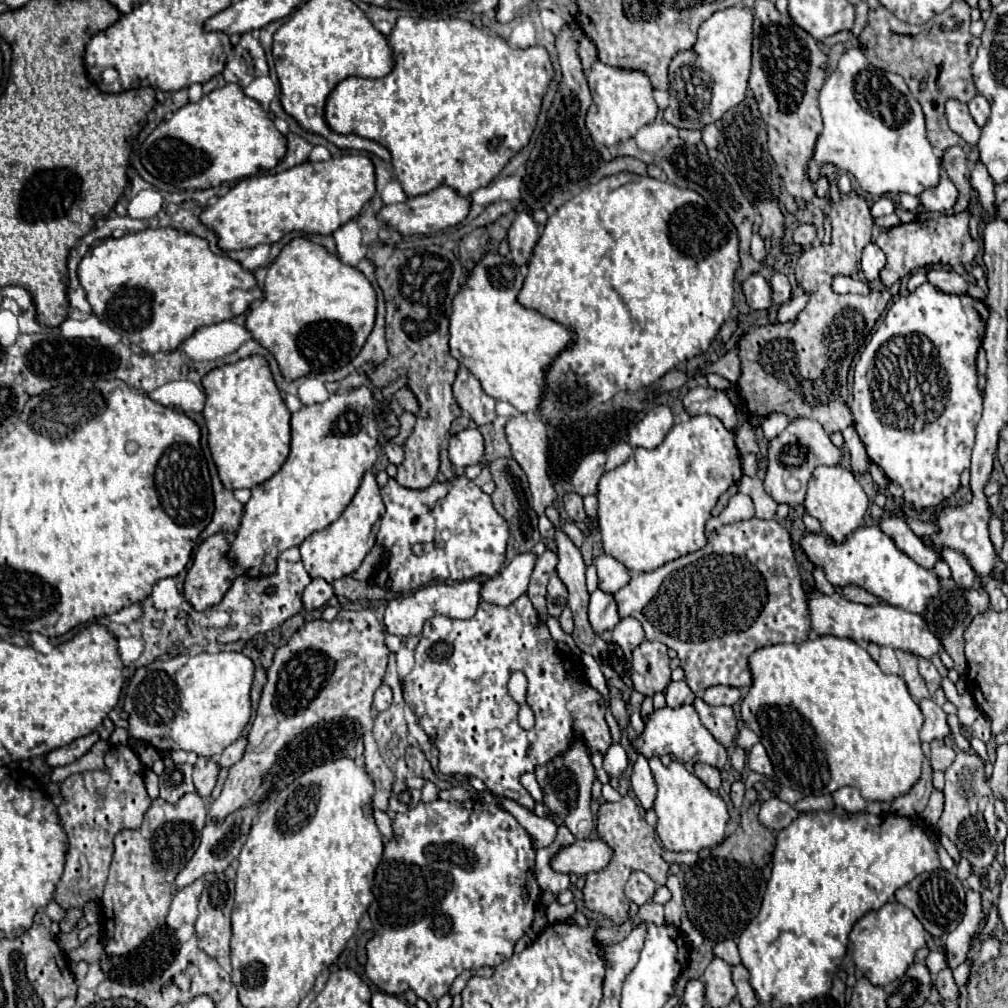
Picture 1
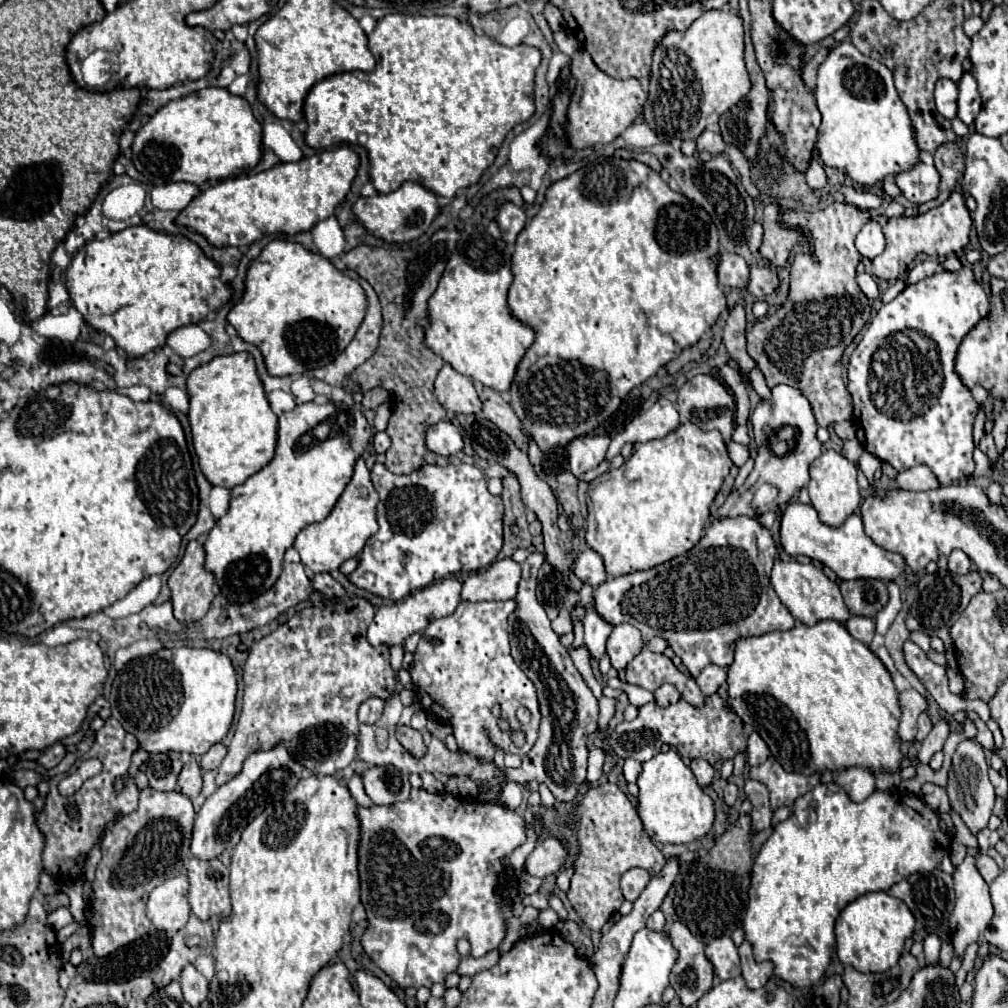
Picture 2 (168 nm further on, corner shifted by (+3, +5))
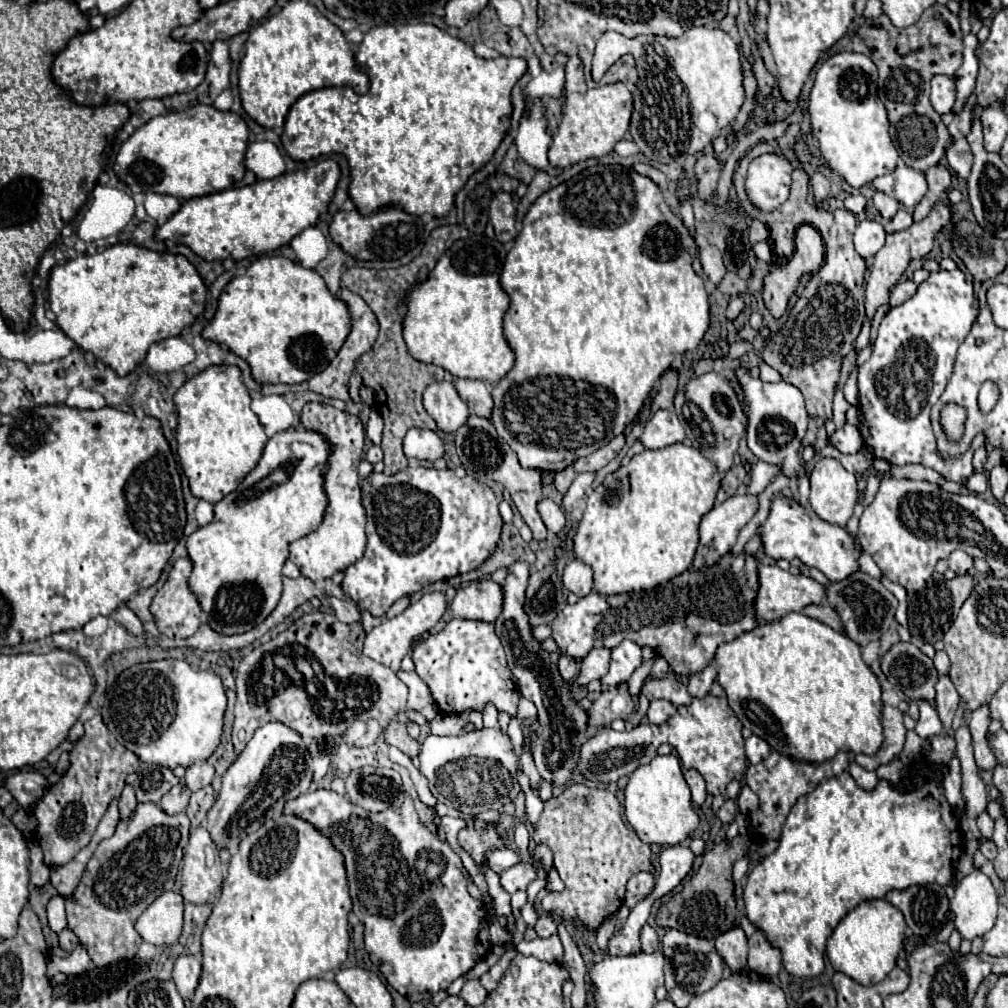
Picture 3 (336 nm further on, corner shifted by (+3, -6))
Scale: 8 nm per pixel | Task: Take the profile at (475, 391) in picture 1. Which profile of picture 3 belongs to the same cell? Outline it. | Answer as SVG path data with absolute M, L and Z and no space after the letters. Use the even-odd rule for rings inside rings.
M446 376L442 382L432 382L424 390L424 408L442 432L456 432L470 416L466 402L462 402L458 390L454 390L452 376Z

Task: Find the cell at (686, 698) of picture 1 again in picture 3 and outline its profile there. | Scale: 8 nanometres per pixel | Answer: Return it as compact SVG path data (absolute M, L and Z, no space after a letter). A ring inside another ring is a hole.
M652 700L650 708L648 708L648 720L652 724L662 724L666 722L670 716L676 714L676 706L672 702L666 700Z

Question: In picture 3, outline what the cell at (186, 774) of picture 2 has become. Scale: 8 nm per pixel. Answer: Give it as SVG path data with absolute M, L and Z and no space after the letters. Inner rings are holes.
M180 782L178 786L174 786L162 800L160 800L160 806L166 814L180 814L188 808L188 802L190 802L190 790L186 790L186 784Z

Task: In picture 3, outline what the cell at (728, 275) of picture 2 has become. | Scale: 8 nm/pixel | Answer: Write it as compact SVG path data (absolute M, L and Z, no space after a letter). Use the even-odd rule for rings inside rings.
M708 246L700 250L700 262L704 268L704 274L718 286L722 282L722 278L726 276L726 266L722 262L722 254L716 246Z

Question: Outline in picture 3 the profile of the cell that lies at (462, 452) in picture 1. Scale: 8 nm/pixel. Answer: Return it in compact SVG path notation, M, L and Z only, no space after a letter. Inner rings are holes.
M412 428L404 438L404 454L408 458L434 462L434 460L438 460L438 458L442 458L446 454L446 444L432 430Z

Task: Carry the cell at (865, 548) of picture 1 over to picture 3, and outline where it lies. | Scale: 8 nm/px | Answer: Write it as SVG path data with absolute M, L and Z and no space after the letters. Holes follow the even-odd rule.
M784 496L774 498L768 520L758 530L762 536L764 552L768 556L772 556L774 560L784 558L790 562L790 560L798 558L806 566L818 568L832 582L840 582L860 570L858 560L862 554L862 548L858 546L856 538L852 538L846 528L832 526L832 524L820 520L812 508L802 508L792 498L784 498Z

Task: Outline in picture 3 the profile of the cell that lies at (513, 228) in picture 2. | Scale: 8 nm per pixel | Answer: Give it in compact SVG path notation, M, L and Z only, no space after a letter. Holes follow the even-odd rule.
M498 192L492 202L490 202L490 222L494 226L496 238L506 244L512 242L518 232L516 232L516 208L512 204L512 196L506 192Z

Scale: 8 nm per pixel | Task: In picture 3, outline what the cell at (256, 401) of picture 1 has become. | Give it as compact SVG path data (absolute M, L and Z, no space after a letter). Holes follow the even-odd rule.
M210 366L202 374L196 374L184 382L184 386L174 396L174 404L178 414L178 428L176 428L178 456L184 474L188 476L190 490L196 498L202 498L212 504L220 502L226 494L236 490L238 482L242 482L242 478L246 478L250 470L254 470L258 458L262 458L262 446L266 446L268 442L264 426L250 408L252 398L242 382L242 370L238 366Z

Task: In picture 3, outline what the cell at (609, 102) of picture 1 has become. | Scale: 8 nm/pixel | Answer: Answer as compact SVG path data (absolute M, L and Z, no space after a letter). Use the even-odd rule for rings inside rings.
M570 56L566 64L566 102L558 132L552 140L548 160L552 166L566 168L588 158L602 158L612 152L614 144L624 138L630 128L630 114L634 110L634 98L622 84L606 84L600 88L588 88L584 82L584 68L578 56Z

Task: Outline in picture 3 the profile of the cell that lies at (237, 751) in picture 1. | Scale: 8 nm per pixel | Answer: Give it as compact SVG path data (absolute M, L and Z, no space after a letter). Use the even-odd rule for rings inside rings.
M196 762L186 770L184 782L194 792L194 790L208 786L212 782L212 778L214 778L214 766L208 762Z

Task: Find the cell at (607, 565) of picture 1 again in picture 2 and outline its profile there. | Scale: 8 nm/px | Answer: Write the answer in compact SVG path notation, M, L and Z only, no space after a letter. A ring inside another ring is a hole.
M592 549L578 553L572 571L574 571L574 575L576 575L582 583L588 583L588 585L592 585L592 587L598 587L598 583L604 583L604 581L606 581L604 563L602 563L600 555L598 555L596 551L592 551Z

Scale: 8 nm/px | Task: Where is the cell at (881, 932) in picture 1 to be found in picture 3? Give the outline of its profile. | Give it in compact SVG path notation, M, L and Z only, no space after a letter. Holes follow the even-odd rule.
M868 900L858 904L842 922L836 926L826 944L826 954L836 972L842 972L862 986L882 982L896 966L898 952L904 944L906 922L902 912L886 900Z

